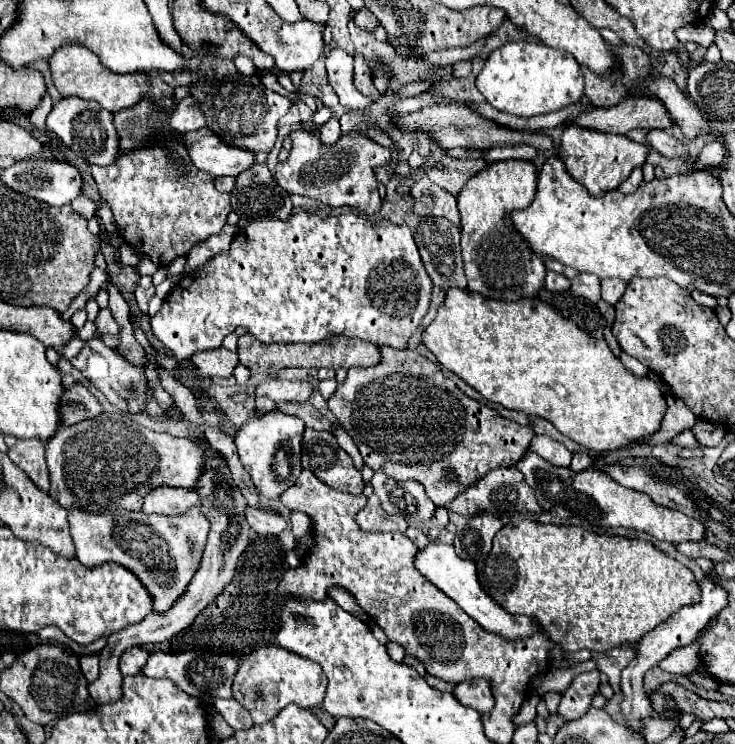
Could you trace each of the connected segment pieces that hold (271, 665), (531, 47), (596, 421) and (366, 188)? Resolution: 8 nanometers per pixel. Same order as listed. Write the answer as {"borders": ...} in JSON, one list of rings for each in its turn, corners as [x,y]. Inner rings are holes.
{"borders":[[[[265,646],[253,650],[239,666],[233,680],[233,698],[243,704],[255,724],[263,724],[277,716],[277,712],[287,704],[297,704],[301,708],[314,708],[325,698],[325,672],[321,672],[319,664],[287,652],[279,646]]],[[[509,42],[493,50],[477,76],[477,88],[487,102],[513,116],[541,116],[575,104],[585,94],[581,68],[569,52],[561,52],[537,42]]],[[[449,288],[435,320],[423,332],[423,344],[447,370],[463,378],[485,400],[501,404],[509,410],[541,416],[549,420],[561,434],[587,450],[609,452],[641,442],[659,430],[661,418],[667,412],[665,396],[653,380],[629,372],[611,352],[605,338],[599,340],[583,332],[573,320],[559,316],[547,302],[539,298],[503,302],[469,290]]],[[[295,130],[289,134],[291,142],[293,142],[293,150],[289,154],[289,158],[285,162],[277,164],[277,172],[275,172],[275,180],[277,184],[287,190],[289,194],[301,194],[313,200],[323,202],[325,206],[337,208],[337,206],[353,206],[363,214],[377,214],[381,208],[381,196],[377,192],[377,174],[375,170],[381,166],[391,166],[391,150],[373,142],[367,134],[353,130],[349,134],[343,134],[335,144],[323,144],[321,138],[315,132],[307,132],[307,130]]]]}

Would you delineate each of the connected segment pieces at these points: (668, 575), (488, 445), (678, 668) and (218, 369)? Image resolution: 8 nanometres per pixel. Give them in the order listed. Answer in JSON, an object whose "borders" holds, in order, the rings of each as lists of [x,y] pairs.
{"borders":[[[[519,520],[517,524],[503,526],[493,538],[491,552],[477,562],[477,576],[485,592],[507,612],[535,616],[551,638],[569,652],[583,648],[603,652],[627,642],[637,642],[645,632],[651,632],[657,624],[673,616],[673,612],[697,604],[701,598],[701,588],[693,572],[647,540],[603,536],[579,526],[541,524],[535,520]]],[[[391,346],[381,348],[381,364],[373,368],[351,368],[347,378],[339,382],[335,394],[327,400],[329,410],[335,414],[337,422],[345,428],[345,432],[355,440],[363,462],[375,472],[383,472],[393,476],[395,480],[417,480],[425,486],[427,496],[435,502],[435,506],[445,506],[459,492],[445,484],[443,472],[445,468],[457,474],[461,486],[469,486],[487,474],[493,468],[515,466],[525,452],[529,450],[529,442],[533,438],[531,426],[521,426],[509,418],[499,416],[487,404],[471,400],[465,396],[451,378],[445,378],[435,362],[413,352],[413,350],[395,350]]],[[[699,636],[693,644],[685,646],[685,648],[677,648],[673,654],[669,654],[669,658],[665,658],[663,662],[659,662],[661,670],[677,674],[677,676],[691,674],[699,666],[699,662],[701,662],[701,658],[699,658],[701,638],[703,636]]],[[[223,346],[215,350],[195,352],[191,360],[203,376],[225,376],[225,378],[231,376],[235,366],[239,364],[239,356]]]]}

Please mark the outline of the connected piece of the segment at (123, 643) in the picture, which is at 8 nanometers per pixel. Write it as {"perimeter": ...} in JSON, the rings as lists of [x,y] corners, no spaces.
{"perimeter":[[[221,460],[207,462],[207,470],[199,478],[195,490],[201,496],[203,514],[211,520],[211,532],[207,536],[207,544],[205,544],[205,552],[201,556],[201,564],[199,564],[193,580],[189,582],[189,588],[185,588],[181,600],[177,600],[177,604],[173,604],[173,608],[169,608],[169,612],[151,612],[149,616],[145,616],[145,620],[131,624],[131,626],[125,626],[121,632],[113,632],[109,636],[107,646],[99,654],[99,658],[101,658],[99,678],[89,684],[89,694],[97,704],[109,704],[109,702],[121,700],[123,676],[119,672],[119,658],[125,652],[125,648],[139,646],[139,644],[167,642],[175,634],[179,634],[181,630],[189,628],[193,624],[193,620],[197,618],[197,614],[203,608],[207,608],[223,592],[225,584],[231,582],[237,560],[243,554],[243,550],[247,548],[245,542],[249,540],[249,530],[251,530],[247,520],[245,520],[247,500],[243,498],[243,494],[235,486],[229,468],[225,468],[225,464]]]}

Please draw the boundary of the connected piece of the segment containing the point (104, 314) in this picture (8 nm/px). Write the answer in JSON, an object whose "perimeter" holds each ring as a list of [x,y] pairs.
{"perimeter":[[[109,308],[99,310],[95,326],[97,326],[97,334],[101,334],[101,338],[103,338],[103,344],[109,346],[109,348],[117,348],[119,342],[115,342],[115,340],[117,340],[117,334],[119,334],[119,326],[115,324]]]}

